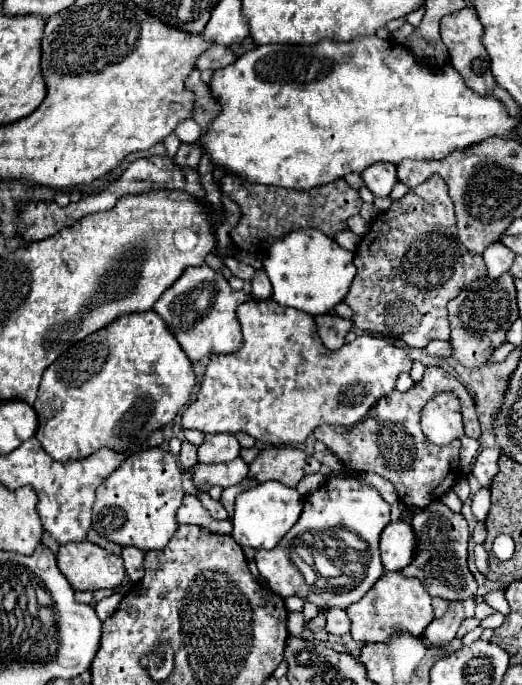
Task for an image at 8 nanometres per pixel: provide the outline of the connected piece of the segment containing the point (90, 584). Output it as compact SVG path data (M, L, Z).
M90 541L60 547L56 559L58 569L74 591L118 589L126 579L122 557L112 555Z

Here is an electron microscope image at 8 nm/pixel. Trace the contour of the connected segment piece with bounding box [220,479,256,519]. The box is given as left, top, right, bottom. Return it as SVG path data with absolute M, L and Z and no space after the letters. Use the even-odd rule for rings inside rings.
M244 479L244 483L234 485L234 487L226 487L226 489L222 491L220 503L226 507L226 511L228 511L228 517L230 517L230 519L232 519L232 515L234 515L234 501L236 501L236 497L238 497L240 493L244 493L244 491L252 489L254 485L256 485L256 483L254 483L252 479Z

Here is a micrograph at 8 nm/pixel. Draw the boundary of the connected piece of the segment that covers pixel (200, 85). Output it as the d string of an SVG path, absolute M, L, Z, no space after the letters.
M194 69L188 79L184 81L186 89L194 93L194 111L192 111L192 119L204 129L208 125L208 119L212 119L212 115L216 115L216 101L212 99L208 85L200 79L200 71Z

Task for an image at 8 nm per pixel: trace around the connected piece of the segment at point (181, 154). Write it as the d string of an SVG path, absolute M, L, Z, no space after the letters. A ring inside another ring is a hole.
M182 143L178 153L176 153L176 157L174 157L174 163L178 167L192 167L192 169L196 169L200 157L202 157L202 151L200 151L198 143L192 143L192 145Z

